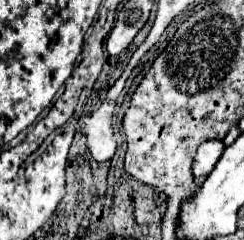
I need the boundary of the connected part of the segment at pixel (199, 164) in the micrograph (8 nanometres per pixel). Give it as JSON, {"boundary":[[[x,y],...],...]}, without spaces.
{"boundary":[[[207,140],[199,146],[197,156],[193,160],[193,174],[197,180],[207,178],[207,174],[211,172],[211,166],[215,166],[215,162],[219,162],[219,154],[223,154],[225,144],[221,140]]]}

